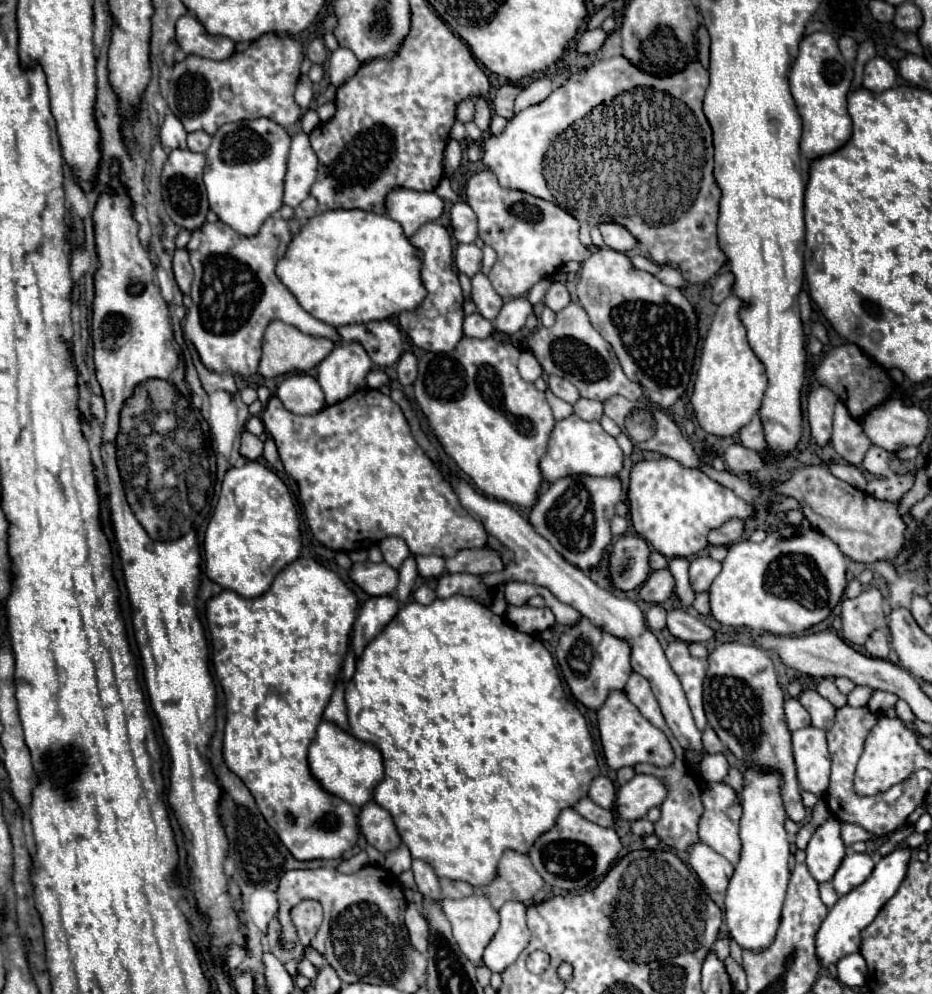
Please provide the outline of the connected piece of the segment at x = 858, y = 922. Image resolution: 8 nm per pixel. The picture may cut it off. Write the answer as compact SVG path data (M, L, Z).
M897 847L889 855L881 857L881 861L875 865L873 873L869 875L867 881L863 881L859 887L855 887L851 893L843 895L833 909L829 909L827 919L823 921L819 933L817 933L817 957L821 965L829 967L835 965L837 959L849 953L857 953L861 947L861 931L875 919L879 909L895 895L897 887L907 875L907 865L911 859L911 847Z

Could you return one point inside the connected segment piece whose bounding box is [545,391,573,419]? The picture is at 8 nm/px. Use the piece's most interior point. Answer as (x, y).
(561, 409)

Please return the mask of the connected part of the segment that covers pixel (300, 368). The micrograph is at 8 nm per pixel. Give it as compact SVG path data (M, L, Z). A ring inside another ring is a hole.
M271 321L265 331L265 339L263 339L263 355L261 355L261 363L259 363L259 375L277 377L277 375L293 373L293 371L307 373L313 367L317 367L333 351L333 347L335 347L335 343L329 339L305 335L297 327L287 325L283 321Z

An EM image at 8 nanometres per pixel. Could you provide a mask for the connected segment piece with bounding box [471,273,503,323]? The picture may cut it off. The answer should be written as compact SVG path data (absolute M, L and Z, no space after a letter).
M477 273L471 279L471 285L473 285L473 303L477 305L479 313L493 323L503 307L503 299L495 293L493 285L489 283L489 279L483 273Z

